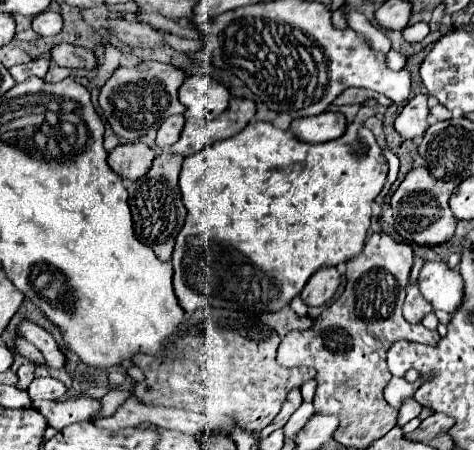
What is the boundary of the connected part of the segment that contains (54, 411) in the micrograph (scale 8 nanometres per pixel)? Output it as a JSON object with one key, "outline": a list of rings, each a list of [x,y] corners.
{"outline":[[[81,396],[75,400],[63,400],[63,402],[39,400],[39,402],[33,402],[33,408],[47,418],[49,426],[53,426],[55,430],[61,430],[71,422],[85,422],[85,420],[91,422],[93,416],[101,412],[101,402],[91,396]]]}

